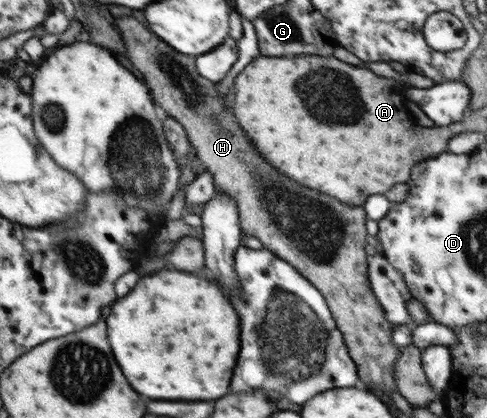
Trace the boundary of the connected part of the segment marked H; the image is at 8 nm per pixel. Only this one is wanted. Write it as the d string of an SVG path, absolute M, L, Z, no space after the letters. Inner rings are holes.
M133 17L119 18L117 25L122 35L127 57L137 71L141 71L154 103L162 107L168 117L177 120L187 132L201 170L209 171L213 177L215 192L231 196L236 201L239 213L239 225L247 236L257 237L264 248L272 251L277 257L290 263L303 277L315 287L327 302L333 319L342 333L350 358L356 363L358 379L361 386L391 399L396 387L395 364L401 349L392 342L393 327L384 317L384 309L371 291L368 278L368 262L365 245L368 221L367 213L362 206L343 205L325 193L307 189L289 181L277 169L273 169L245 137L243 129L237 125L233 112L224 106L224 98L218 94L216 82L205 79L195 67L195 56L179 53L147 26Z

